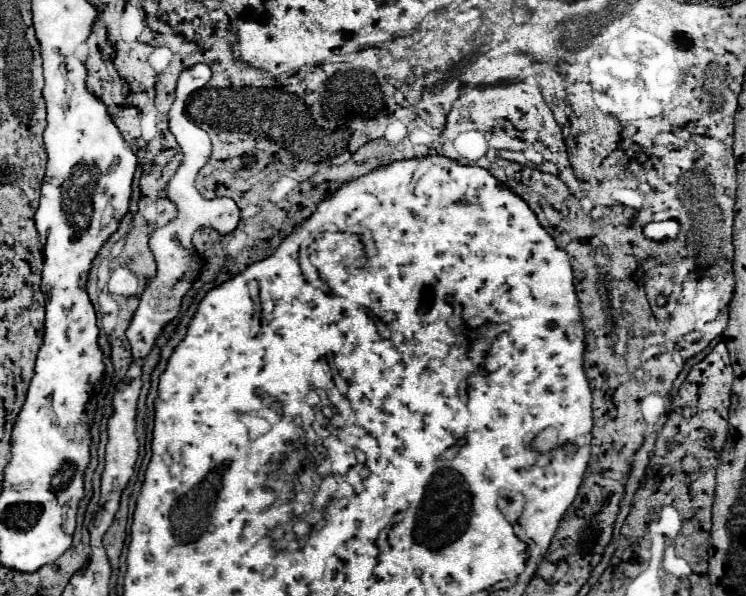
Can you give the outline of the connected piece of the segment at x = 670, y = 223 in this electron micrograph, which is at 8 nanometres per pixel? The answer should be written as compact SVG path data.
M664 220L664 222L654 222L644 228L644 234L652 240L670 240L676 238L680 230L680 224L676 220Z

